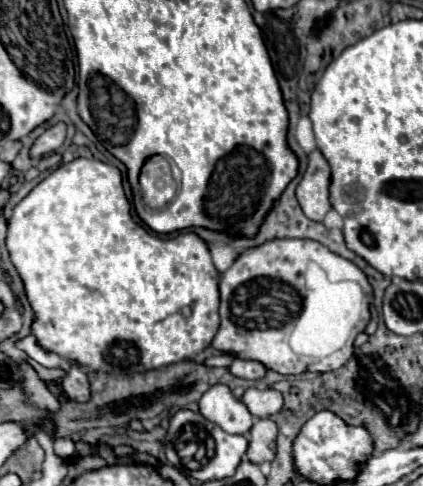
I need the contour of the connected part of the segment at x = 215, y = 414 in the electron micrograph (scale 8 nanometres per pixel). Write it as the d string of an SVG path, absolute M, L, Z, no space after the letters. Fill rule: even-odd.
M226 384L212 386L198 402L206 420L218 424L228 434L246 434L252 428L252 416L240 398Z

